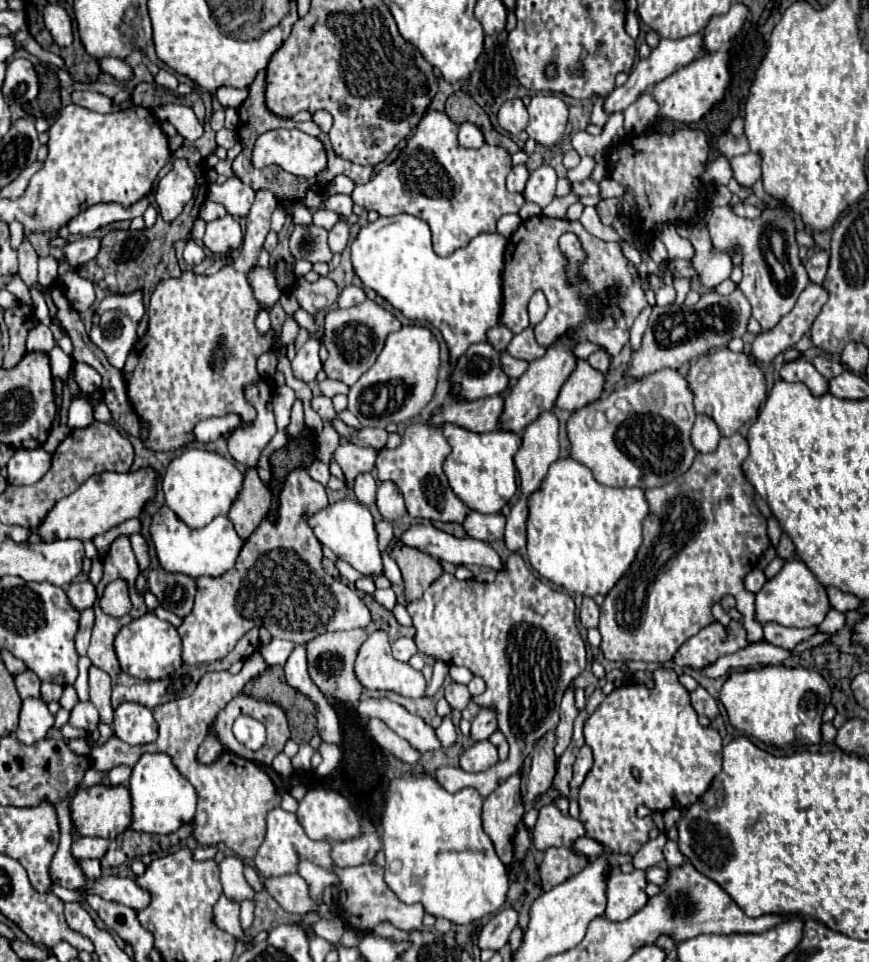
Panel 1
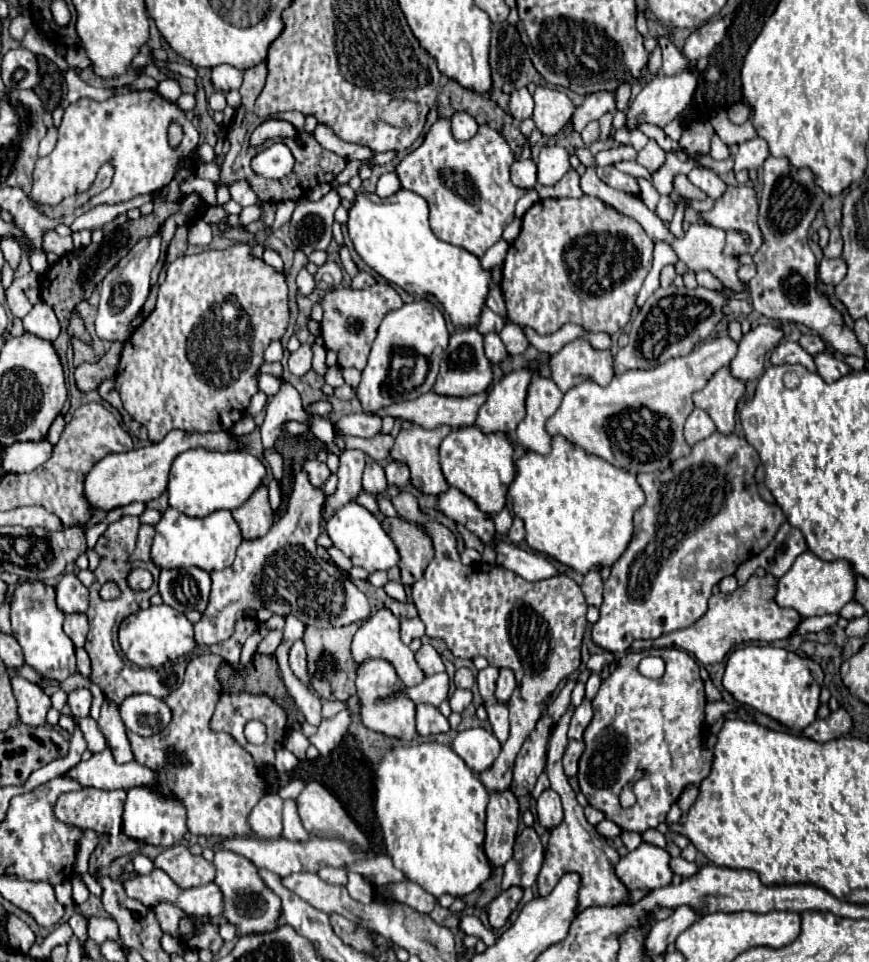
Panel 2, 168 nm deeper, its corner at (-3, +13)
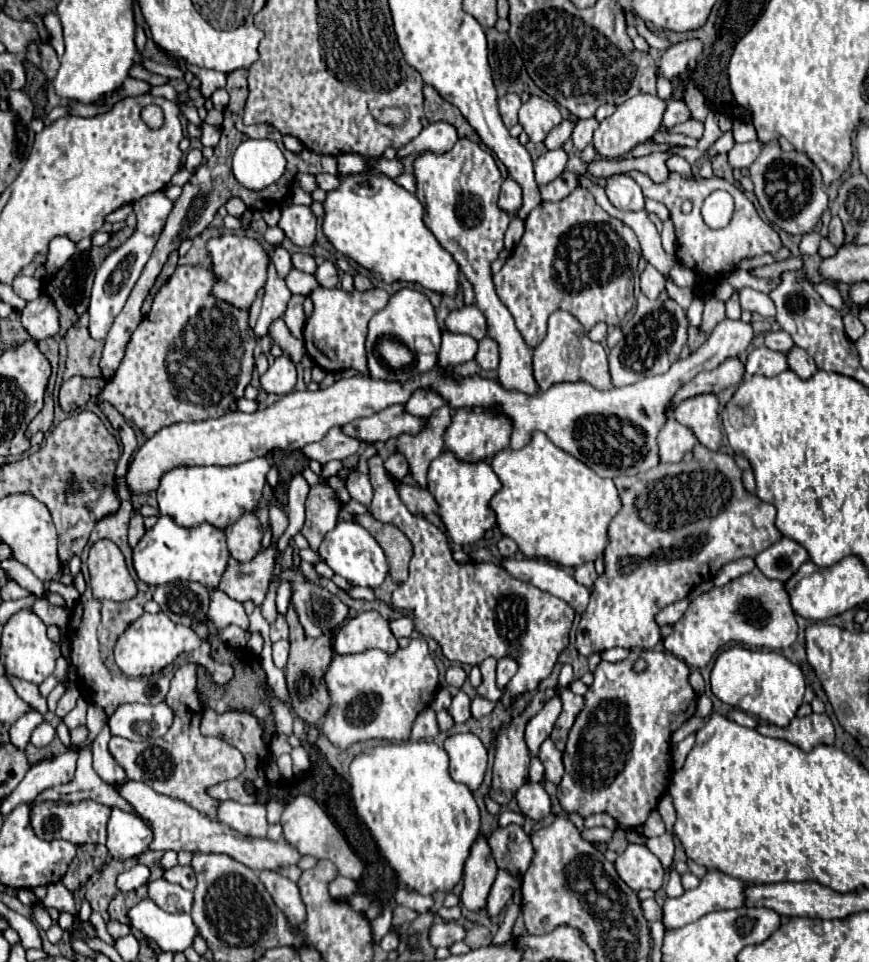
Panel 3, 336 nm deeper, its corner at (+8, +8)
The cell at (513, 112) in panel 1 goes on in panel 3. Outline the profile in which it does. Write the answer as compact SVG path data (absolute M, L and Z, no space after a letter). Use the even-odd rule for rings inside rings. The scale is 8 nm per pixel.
M506 94L504 98L498 100L500 106L500 116L504 120L506 128L512 128L514 124L518 124L518 110L520 110L520 96L518 94Z

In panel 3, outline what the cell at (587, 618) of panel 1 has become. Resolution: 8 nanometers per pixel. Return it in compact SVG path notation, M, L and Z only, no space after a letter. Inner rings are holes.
M588 562L588 564L584 564L584 566L578 566L576 568L576 572L574 572L574 580L578 582L578 584L582 584L582 586L586 586L588 590L592 588L592 584L594 584L594 580L596 580L596 570L594 570L594 564L592 562Z

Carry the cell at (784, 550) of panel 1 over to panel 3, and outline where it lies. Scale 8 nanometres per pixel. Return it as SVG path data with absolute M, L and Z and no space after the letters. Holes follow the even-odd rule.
M782 536L768 550L760 552L754 562L766 578L786 582L798 568L808 560L808 552L792 538Z

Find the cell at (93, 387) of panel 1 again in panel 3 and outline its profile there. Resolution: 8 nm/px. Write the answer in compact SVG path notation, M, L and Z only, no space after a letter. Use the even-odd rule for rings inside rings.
M72 376L72 378L68 378L60 388L62 410L64 412L74 412L74 410L84 408L84 404L90 398L96 398L104 386L106 386L104 376L98 376L98 378Z

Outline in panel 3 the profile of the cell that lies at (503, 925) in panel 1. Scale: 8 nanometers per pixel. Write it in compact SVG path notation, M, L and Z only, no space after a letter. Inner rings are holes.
M498 872L496 876L496 882L492 884L492 890L488 894L488 904L486 904L486 912L490 918L498 916L500 910L508 904L508 900L512 898L514 890L518 886L518 878L508 874L508 872Z

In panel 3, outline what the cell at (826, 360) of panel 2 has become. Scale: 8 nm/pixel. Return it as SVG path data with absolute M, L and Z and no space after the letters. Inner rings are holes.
M794 346L794 348L788 352L788 364L790 364L790 370L794 370L794 372L796 372L800 378L804 378L804 380L812 378L812 376L818 372L818 366L816 366L814 358L812 358L808 352L800 350L798 346Z

